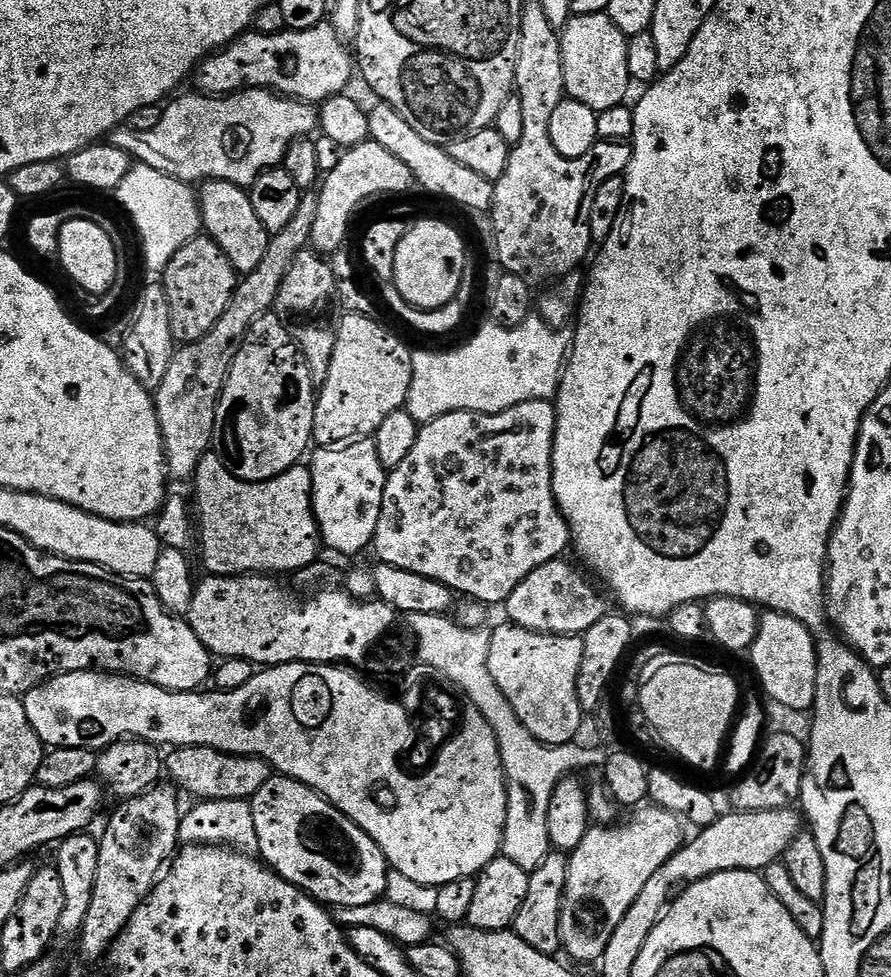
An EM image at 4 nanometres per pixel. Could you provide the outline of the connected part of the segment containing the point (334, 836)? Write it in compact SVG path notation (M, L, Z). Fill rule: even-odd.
M276 774L261 786L250 803L263 863L295 888L300 888L325 906L345 910L370 906L387 893L384 891L388 888L390 869L382 850L378 850L378 842L374 842L366 830L359 828L349 816L339 812L313 788L307 788L302 782L291 780L288 776Z

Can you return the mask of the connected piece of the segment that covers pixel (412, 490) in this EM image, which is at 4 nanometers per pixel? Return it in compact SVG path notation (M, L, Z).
M531 400L522 402L505 412L486 414L485 412L451 412L434 418L429 424L421 427L418 438L414 442L414 450L406 454L406 458L398 467L388 472L388 481L382 494L382 514L378 514L378 530L374 541L376 560L382 564L398 566L402 570L414 570L414 574L422 574L426 578L434 578L442 582L453 593L461 597L478 600L485 606L503 605L514 594L514 590L538 566L551 560L559 560L570 548L568 520L560 512L554 498L552 485L552 451L554 450L554 434L556 433L556 406L552 400Z

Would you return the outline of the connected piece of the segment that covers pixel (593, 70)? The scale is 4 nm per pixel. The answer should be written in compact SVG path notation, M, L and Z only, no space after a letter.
M603 12L573 16L560 32L564 91L597 114L625 103L630 81L626 70L628 37Z

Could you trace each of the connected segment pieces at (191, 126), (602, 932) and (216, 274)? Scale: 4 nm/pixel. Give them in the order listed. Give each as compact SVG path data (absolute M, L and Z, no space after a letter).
M245 88L230 96L195 95L177 95L164 108L162 122L150 130L133 132L128 126L117 127L111 133L111 144L126 150L133 161L176 180L221 180L248 190L262 172L283 165L290 142L299 136L312 136L318 128L318 112L313 105L267 88Z
M648 802L637 807L629 816L632 817L625 824L612 822L607 826L589 827L586 838L582 838L568 856L564 909L560 915L560 942L563 951L568 951L576 960L599 961L606 950L606 942L610 942L614 930L618 930L618 922L626 918L626 910L634 906L634 898L638 898L642 886L646 886L646 881L654 875L658 866L665 864L686 843L686 825L670 810L662 810L657 804Z
M207 234L195 236L169 262L162 273L162 283L166 290L166 298L170 298L170 326L177 345L198 342L210 330L214 330L214 322L222 318L226 306L230 306L230 298L238 283L238 274L226 258L224 251L216 245Z

